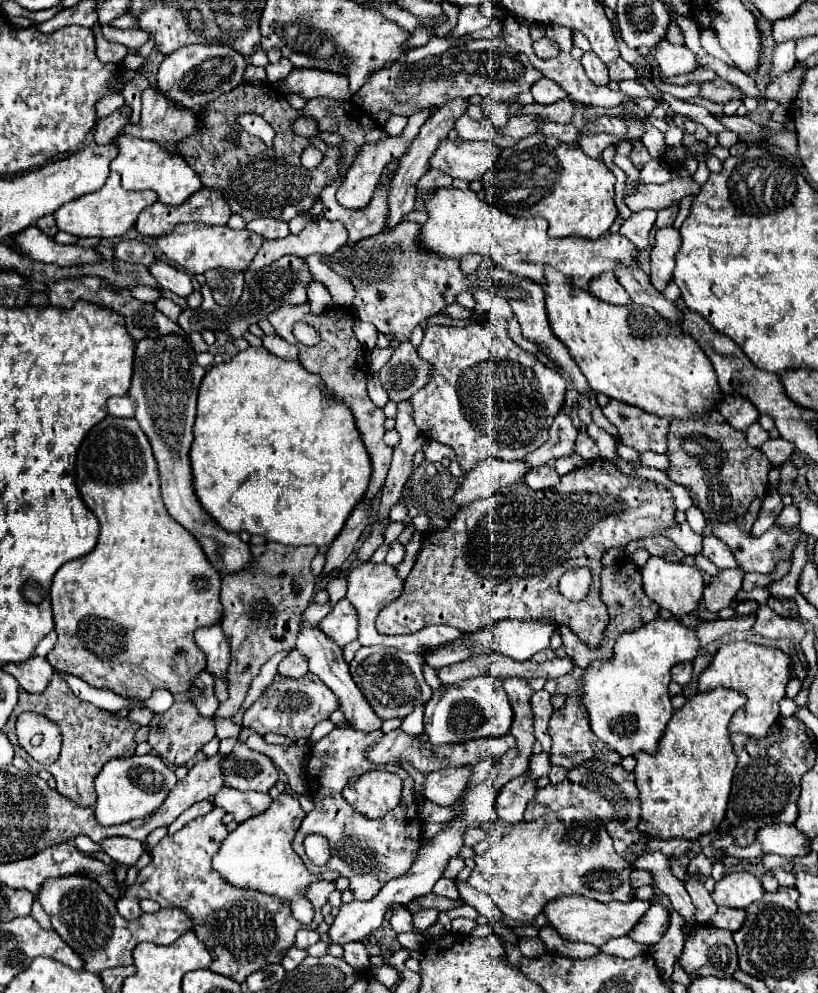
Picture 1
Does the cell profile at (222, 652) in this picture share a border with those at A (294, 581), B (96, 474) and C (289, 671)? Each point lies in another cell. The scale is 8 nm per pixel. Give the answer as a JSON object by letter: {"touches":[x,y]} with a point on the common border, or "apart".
{"A":{"touches":[229,648]},"B":{"touches":[197,644]},"C":"apart"}

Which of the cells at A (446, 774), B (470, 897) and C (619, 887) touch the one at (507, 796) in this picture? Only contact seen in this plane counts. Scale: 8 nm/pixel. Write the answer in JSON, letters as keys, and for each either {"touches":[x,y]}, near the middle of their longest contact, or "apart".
{"A":"apart","B":"apart","C":{"touches":[510,823]}}

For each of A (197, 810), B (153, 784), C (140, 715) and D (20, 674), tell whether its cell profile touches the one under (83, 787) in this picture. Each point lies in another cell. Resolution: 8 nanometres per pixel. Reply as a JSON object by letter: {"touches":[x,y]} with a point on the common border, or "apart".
{"A":"apart","B":{"touches":[99,772]},"C":{"touches":[132,721]},"D":{"touches":[37,693]}}

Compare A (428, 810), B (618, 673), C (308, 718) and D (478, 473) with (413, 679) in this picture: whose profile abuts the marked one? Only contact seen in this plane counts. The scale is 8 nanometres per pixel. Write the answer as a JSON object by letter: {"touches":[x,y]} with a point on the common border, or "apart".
{"A":"apart","B":"apart","C":"apart","D":"apart"}

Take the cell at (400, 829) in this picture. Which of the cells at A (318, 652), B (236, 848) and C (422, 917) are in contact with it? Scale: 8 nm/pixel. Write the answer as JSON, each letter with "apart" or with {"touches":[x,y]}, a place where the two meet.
{"A":{"touches":[362,731]},"B":{"touches":[301,857]},"C":"apart"}

